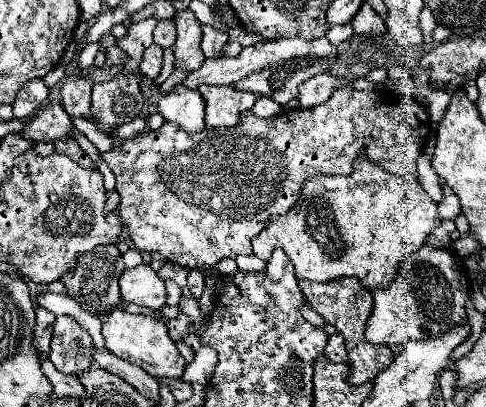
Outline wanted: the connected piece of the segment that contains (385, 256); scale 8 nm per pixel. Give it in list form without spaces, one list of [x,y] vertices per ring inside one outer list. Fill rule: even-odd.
[[[358,156],[350,176],[318,176],[306,180],[302,186],[302,200],[298,200],[286,216],[272,218],[266,230],[252,240],[252,248],[262,260],[268,260],[274,248],[282,248],[296,268],[296,278],[328,282],[342,276],[356,276],[366,288],[374,290],[376,286],[390,284],[404,258],[420,250],[428,234],[438,226],[438,204],[414,176],[390,174],[384,166],[370,162],[366,156]]]

